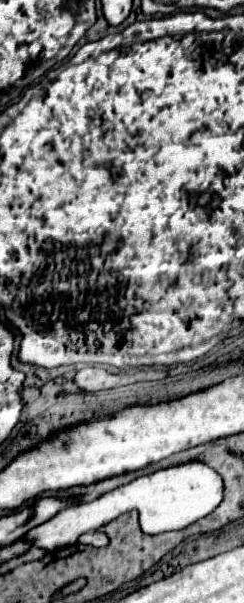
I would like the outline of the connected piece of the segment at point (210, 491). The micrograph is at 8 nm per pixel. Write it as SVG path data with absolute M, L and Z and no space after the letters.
M191 461L175 467L167 467L143 477L137 477L135 481L121 485L113 491L103 493L101 497L79 503L73 507L67 507L65 511L57 513L49 521L33 527L29 533L25 533L21 539L27 539L31 547L43 547L47 551L55 551L67 545L73 545L79 535L97 531L109 521L117 519L119 515L137 509L141 517L141 529L145 533L165 533L175 529L185 529L187 525L195 523L197 519L209 515L224 496L223 480L213 469L207 467L201 461Z

